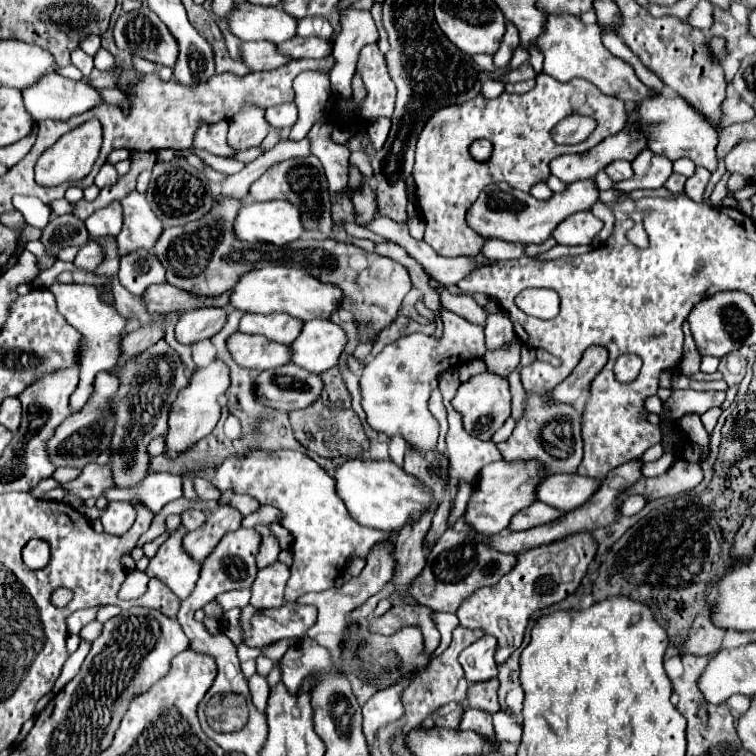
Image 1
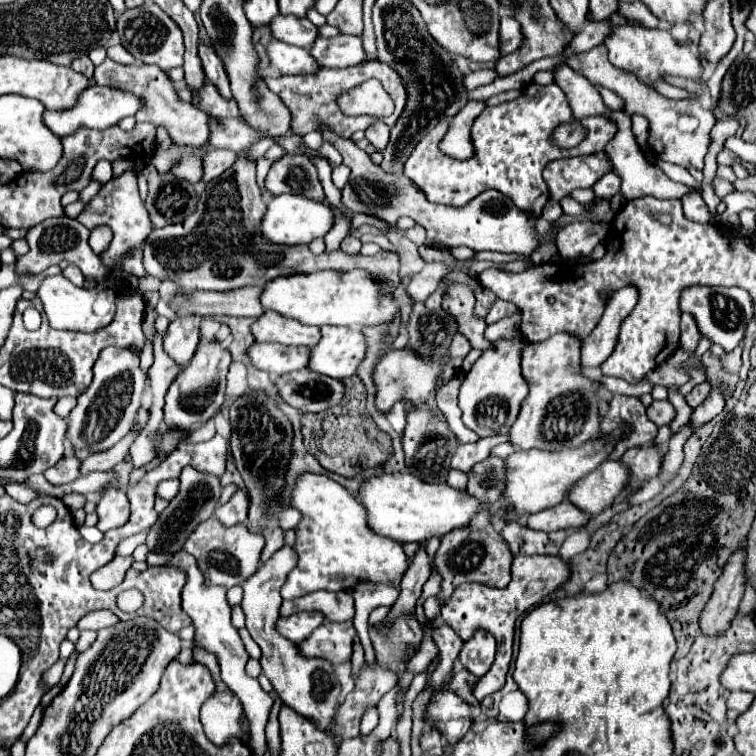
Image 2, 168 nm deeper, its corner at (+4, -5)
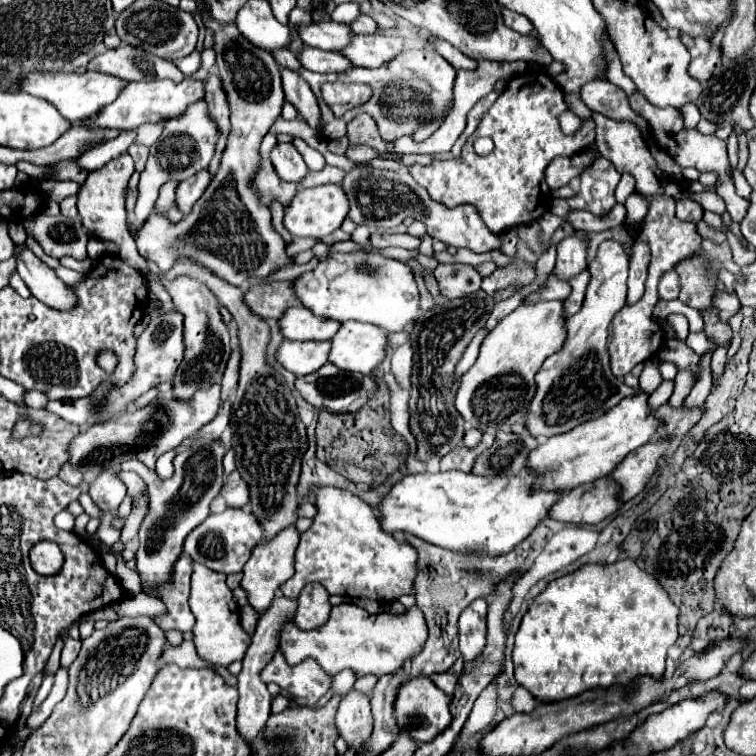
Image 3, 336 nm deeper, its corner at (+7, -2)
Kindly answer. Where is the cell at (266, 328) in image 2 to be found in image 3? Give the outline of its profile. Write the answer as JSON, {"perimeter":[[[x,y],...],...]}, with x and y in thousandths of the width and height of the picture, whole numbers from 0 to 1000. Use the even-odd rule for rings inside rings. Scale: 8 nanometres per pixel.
{"perimeter":[[[386,403],[368,422],[368,433],[376,448],[384,451],[434,451],[447,438],[450,427],[437,422],[418,422],[397,403]]]}

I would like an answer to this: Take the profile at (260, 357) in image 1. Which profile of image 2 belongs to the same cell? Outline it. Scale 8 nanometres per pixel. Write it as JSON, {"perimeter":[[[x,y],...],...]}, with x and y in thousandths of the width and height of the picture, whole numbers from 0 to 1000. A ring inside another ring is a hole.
{"perimeter":[[[335,455],[329,474],[335,484],[356,492],[361,500],[382,495],[388,489],[406,487],[411,460],[409,458],[374,458],[374,455]]]}

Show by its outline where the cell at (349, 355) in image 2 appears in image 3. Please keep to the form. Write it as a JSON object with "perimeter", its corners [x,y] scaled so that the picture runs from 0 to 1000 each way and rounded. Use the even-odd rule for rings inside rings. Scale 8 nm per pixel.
{"perimeter":[[[455,425],[439,448],[434,478],[450,488],[471,493],[492,493],[508,475],[511,438],[487,427]]]}

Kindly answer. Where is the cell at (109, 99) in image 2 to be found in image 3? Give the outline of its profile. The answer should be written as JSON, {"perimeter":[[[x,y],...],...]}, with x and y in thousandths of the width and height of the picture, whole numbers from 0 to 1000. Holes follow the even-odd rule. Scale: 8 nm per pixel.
{"perimeter":[[[225,104],[214,107],[185,107],[185,110],[169,110],[159,126],[153,128],[151,136],[135,142],[124,155],[111,157],[106,165],[116,168],[119,173],[124,171],[180,171],[188,163],[209,163],[217,157],[228,157],[249,142],[249,136],[257,136],[259,131],[270,128],[270,110],[267,107],[251,107],[243,104],[241,110],[228,110]]]}

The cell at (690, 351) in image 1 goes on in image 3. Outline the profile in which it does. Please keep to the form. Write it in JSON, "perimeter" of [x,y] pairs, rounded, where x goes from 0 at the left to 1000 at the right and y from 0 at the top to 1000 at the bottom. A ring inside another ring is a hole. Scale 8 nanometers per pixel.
{"perimeter":[[[930,316],[927,324],[929,332],[921,343],[910,343],[910,348],[899,348],[899,353],[892,356],[899,364],[902,374],[897,396],[923,411],[939,406],[950,372],[950,357],[955,353],[972,353],[975,373],[984,374],[979,364],[979,352],[970,345],[962,319],[948,324],[938,316]]]}

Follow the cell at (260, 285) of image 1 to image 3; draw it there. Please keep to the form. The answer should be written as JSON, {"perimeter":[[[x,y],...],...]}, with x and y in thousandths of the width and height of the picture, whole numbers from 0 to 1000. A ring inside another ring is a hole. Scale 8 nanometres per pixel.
{"perimeter":[[[439,335],[415,358],[389,372],[389,390],[397,403],[418,419],[442,425],[479,425],[516,438],[532,438],[553,411],[553,380],[542,353],[529,345],[508,343],[500,335]]]}

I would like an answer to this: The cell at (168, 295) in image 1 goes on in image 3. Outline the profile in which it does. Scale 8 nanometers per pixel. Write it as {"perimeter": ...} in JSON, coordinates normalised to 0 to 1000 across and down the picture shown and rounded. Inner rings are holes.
{"perimeter":[[[386,372],[333,377],[323,388],[323,401],[347,422],[368,422],[384,403],[392,401],[392,393],[386,390]]]}

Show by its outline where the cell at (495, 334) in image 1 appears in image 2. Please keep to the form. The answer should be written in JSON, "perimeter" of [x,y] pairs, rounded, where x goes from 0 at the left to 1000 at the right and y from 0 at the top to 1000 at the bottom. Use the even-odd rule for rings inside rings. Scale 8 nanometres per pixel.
{"perimeter":[[[657,394],[655,402],[649,405],[642,426],[644,426],[644,429],[655,429],[657,423],[663,423],[663,421],[668,421],[668,418],[676,418],[676,415],[681,415],[681,413],[684,413],[684,405],[681,405],[681,402]]]}

